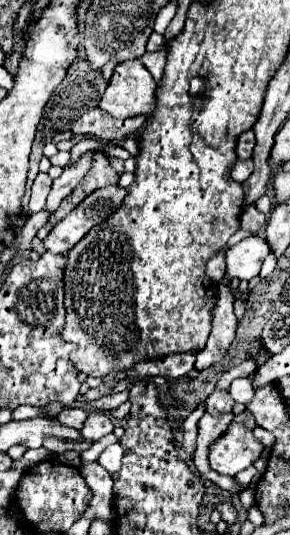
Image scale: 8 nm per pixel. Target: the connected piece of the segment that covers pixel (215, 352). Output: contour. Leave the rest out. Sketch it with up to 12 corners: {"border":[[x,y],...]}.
{"border":[[230,286],[218,288],[212,332],[196,370],[216,366],[236,334]]}

